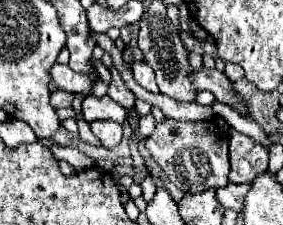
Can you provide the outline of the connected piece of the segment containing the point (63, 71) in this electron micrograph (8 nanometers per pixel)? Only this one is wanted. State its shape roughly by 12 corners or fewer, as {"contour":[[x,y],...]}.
{"contour":[[54,64],[50,74],[62,90],[88,94],[92,74]]}

